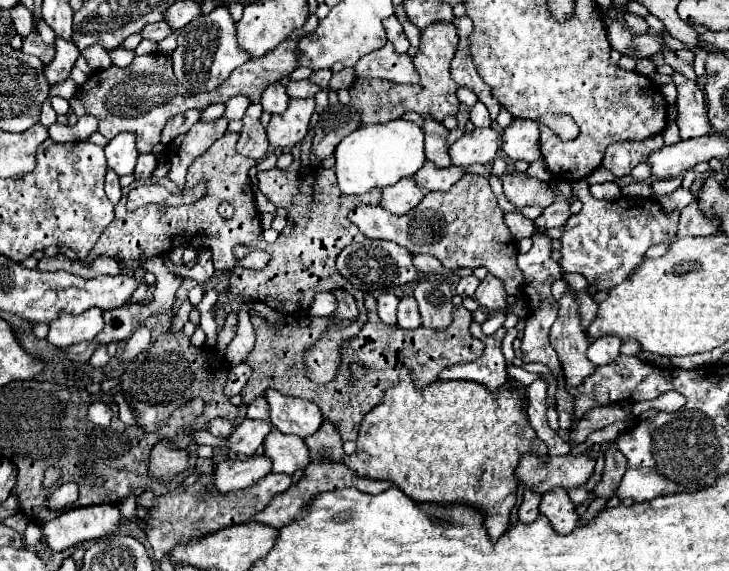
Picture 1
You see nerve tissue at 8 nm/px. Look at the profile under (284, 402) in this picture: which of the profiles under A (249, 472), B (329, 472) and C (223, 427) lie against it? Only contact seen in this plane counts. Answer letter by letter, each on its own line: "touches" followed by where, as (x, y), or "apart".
A: apart
B: apart
C: apart

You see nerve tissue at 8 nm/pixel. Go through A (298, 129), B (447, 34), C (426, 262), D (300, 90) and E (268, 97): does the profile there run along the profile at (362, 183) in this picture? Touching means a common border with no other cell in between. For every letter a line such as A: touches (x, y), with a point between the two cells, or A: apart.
A: apart
B: touches (381, 122)
C: apart
D: apart
E: apart

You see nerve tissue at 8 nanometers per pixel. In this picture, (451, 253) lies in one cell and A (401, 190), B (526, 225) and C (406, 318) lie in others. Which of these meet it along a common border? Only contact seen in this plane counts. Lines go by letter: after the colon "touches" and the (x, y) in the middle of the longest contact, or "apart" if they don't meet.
A: touches (406, 212)
B: touches (509, 228)
C: apart

